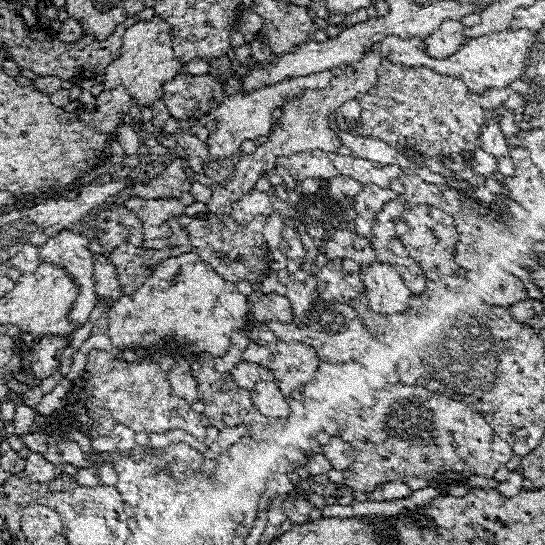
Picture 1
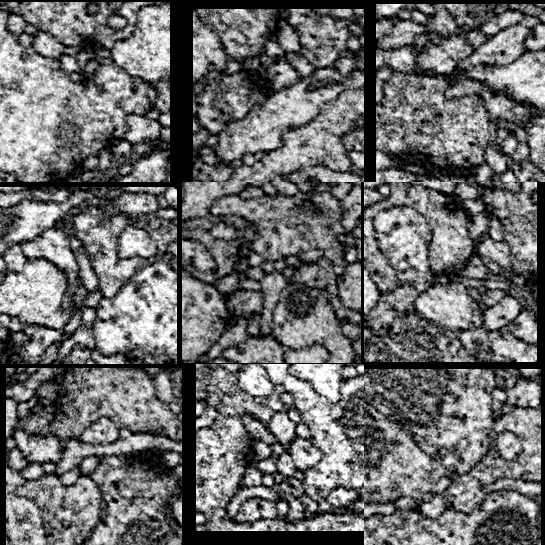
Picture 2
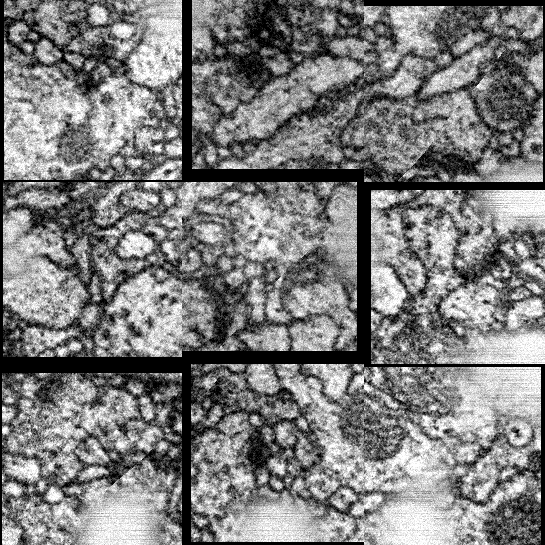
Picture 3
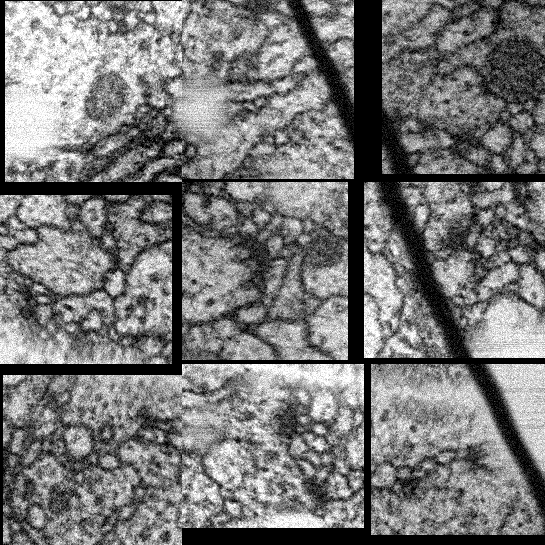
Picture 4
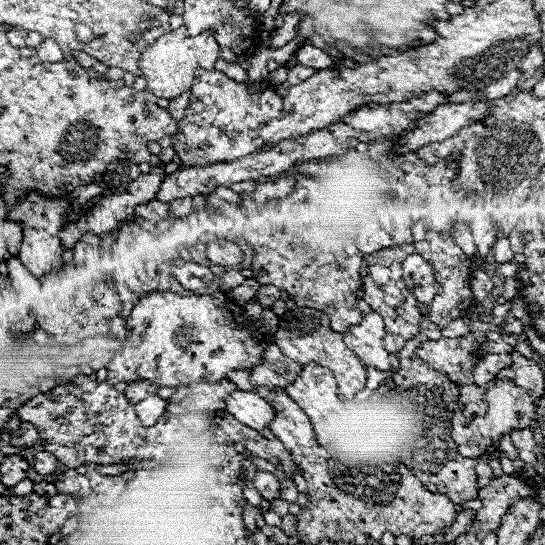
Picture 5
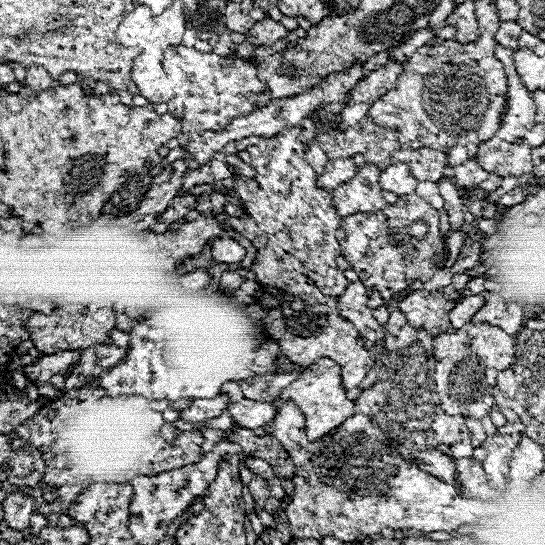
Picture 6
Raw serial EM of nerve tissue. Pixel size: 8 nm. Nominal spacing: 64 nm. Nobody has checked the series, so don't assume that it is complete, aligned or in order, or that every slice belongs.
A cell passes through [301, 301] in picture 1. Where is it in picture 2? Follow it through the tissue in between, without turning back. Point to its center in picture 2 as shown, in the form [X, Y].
[271, 284]

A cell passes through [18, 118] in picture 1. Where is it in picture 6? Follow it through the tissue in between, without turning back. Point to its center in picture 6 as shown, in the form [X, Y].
[57, 162]

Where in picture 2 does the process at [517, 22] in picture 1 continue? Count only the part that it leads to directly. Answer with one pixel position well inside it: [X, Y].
[544, 37]

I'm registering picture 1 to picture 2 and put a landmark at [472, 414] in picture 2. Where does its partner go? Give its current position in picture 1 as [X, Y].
[529, 383]

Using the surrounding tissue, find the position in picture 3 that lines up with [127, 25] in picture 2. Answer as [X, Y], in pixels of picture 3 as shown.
[132, 33]

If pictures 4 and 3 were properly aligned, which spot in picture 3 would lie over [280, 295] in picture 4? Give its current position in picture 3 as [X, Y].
[267, 311]

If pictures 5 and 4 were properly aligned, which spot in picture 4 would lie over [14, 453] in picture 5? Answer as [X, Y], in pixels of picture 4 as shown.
[76, 427]

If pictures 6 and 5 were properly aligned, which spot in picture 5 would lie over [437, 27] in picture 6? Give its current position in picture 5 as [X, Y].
[516, 79]

